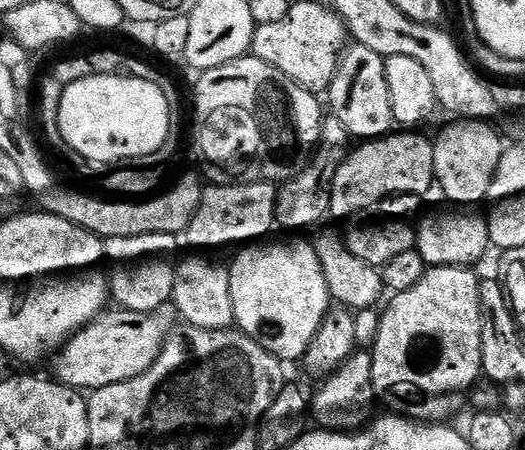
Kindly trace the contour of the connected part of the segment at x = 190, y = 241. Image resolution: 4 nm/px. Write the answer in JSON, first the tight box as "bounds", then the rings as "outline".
{"bounds":[179,179,277,251],"outline":[[[264,179],[249,180],[249,185],[240,183],[224,183],[228,185],[212,185],[203,190],[200,195],[200,205],[196,213],[188,221],[188,226],[179,234],[181,241],[188,251],[204,251],[200,249],[224,249],[227,245],[243,246],[245,243],[256,243],[267,235],[276,225],[276,191],[277,186]]]}

